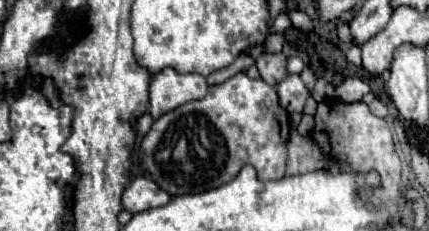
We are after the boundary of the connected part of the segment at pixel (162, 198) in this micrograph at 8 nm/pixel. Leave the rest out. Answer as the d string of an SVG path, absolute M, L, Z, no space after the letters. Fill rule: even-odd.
M134 177L126 193L122 195L122 205L132 215L154 207L164 207L168 205L168 201L170 201L170 195L162 191L152 179L146 179L146 177Z

